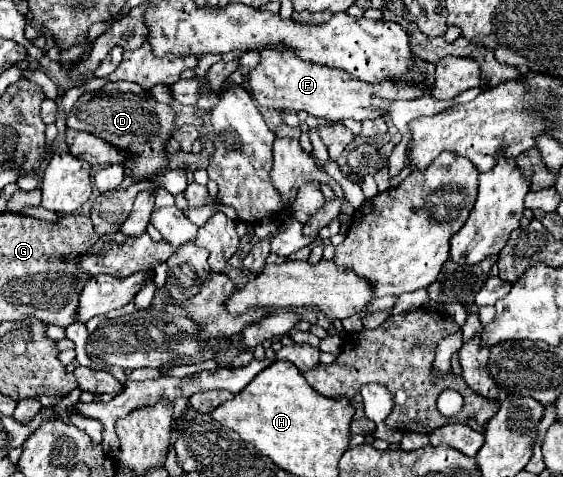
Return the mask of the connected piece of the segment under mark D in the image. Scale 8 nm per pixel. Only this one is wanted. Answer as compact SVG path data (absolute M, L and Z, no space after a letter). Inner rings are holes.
M117 81L107 83L103 89L85 93L73 105L67 115L67 127L77 131L87 131L109 145L131 155L131 167L127 169L133 181L151 179L163 167L167 167L167 143L173 137L175 129L175 111L167 105L159 105L151 91L139 87L137 83ZM153 109L153 111L151 111Z

